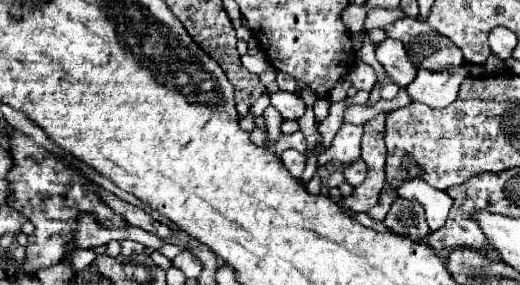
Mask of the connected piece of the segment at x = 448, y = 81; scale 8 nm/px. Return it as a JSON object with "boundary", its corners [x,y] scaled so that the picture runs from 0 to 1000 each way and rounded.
{"boundary":[[[890,221],[887,235],[867,235],[863,249],[806,242],[798,284],[783,305],[783,319],[794,354],[817,361],[833,382],[852,382],[871,347],[879,347],[883,305],[890,277],[898,277],[902,263],[906,263],[906,221]]]}

